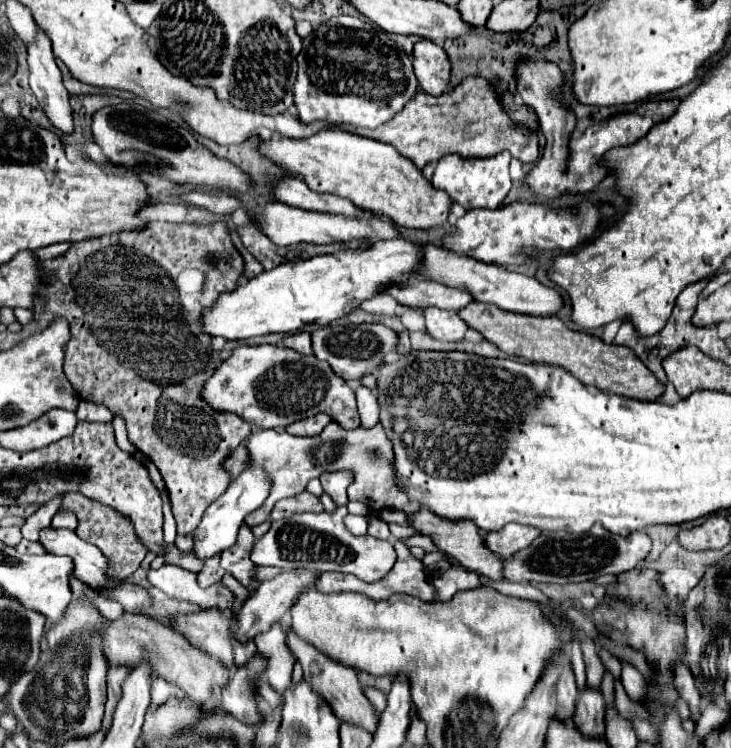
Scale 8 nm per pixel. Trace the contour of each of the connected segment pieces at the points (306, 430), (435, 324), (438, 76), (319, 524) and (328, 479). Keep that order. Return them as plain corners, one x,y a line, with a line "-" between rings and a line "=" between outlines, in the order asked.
317,413
315,417
309,417
309,419
301,419
297,423
291,423
285,431
291,433
291,435
317,435
331,421
333,419
327,413
=
437,307
425,309
427,333
439,341
461,341
467,333
467,323
457,313
447,313
=
429,39
415,43
413,67
423,91
441,95
451,89
451,63
447,51
=
337,506
337,511
333,515
329,515
325,511
323,513
299,513
289,519
273,521
271,529
261,539
257,539
257,543
251,551
251,561
259,567
275,567
281,571
289,571
289,569
341,571
341,573
351,573
363,581
383,579
389,573
389,569
393,569
393,565
397,561
394,547
389,541
380,540
367,534
357,537
353,533
349,533
349,529
345,527
343,522
347,514
347,506
=
329,471
325,477
319,477
325,493
337,503
337,505
347,505
347,487
351,483
351,473
349,471

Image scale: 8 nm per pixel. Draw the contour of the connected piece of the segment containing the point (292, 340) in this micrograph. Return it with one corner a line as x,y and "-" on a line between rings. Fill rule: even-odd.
297,331
293,335
289,335
285,341
283,341
285,347
289,349
295,349
303,355
313,355
313,349
311,349
311,333
307,331

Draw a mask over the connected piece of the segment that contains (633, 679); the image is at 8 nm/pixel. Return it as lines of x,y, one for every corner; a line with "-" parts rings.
621,661
621,681
631,701
641,701
641,685
645,685
643,675
629,661

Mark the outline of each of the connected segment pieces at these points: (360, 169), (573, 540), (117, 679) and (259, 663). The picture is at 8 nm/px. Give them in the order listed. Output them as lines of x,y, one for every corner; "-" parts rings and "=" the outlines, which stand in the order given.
329,127
309,139
289,139
275,133
271,139
261,139
257,151
291,175
301,177
313,191
345,197
365,211
389,215
397,225
431,229
447,221
451,207
449,195
425,181
413,163
405,161
393,145
385,145
383,141
=
595,525
587,533
543,533
533,541
531,547
521,549
513,557
505,561
505,579
521,583
521,581
543,581
543,583
573,583
573,581
589,581
599,575
619,575
631,571
641,559
649,555
651,537
645,531
633,531
629,537
611,535
601,525
=
111,667
109,669
109,677
107,677
107,703
105,703
105,717
103,717
103,727
109,727
113,721
113,713
115,713
115,705
121,697
121,685
127,677
127,669
125,667
=
255,653
253,659
233,673
229,683
223,687
221,695
221,711
233,715
245,725
259,727
265,723
265,717
259,711
257,705
257,687
255,681
261,677
261,673
267,669
267,659
263,653

